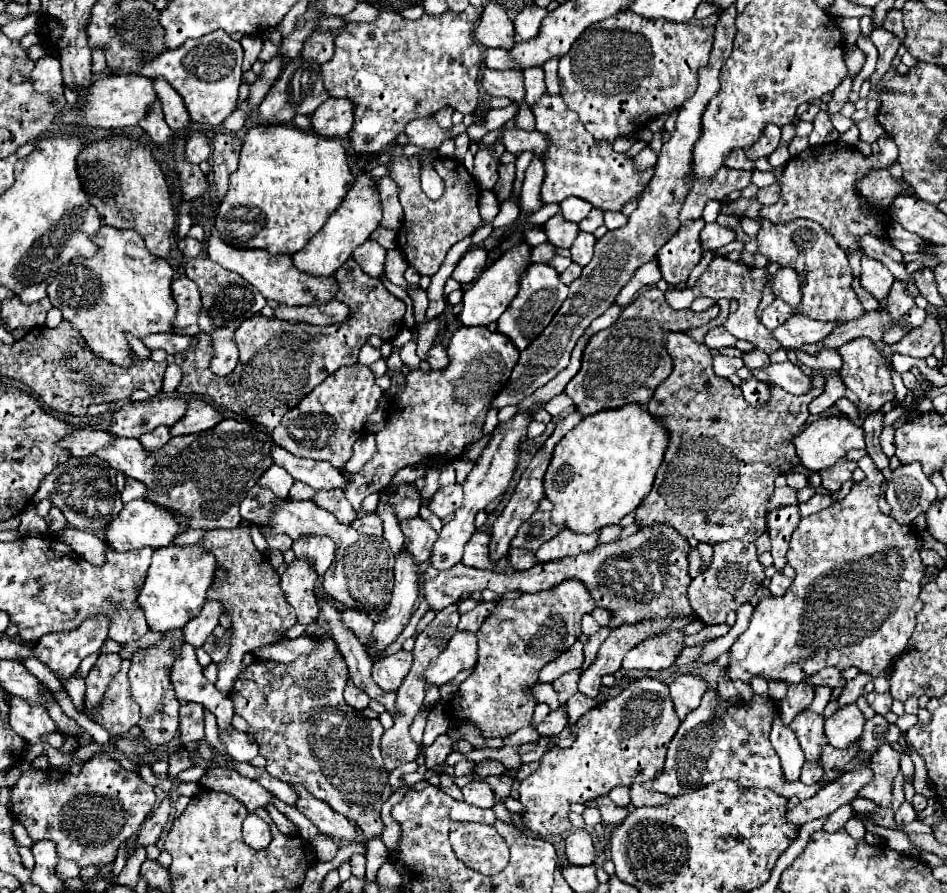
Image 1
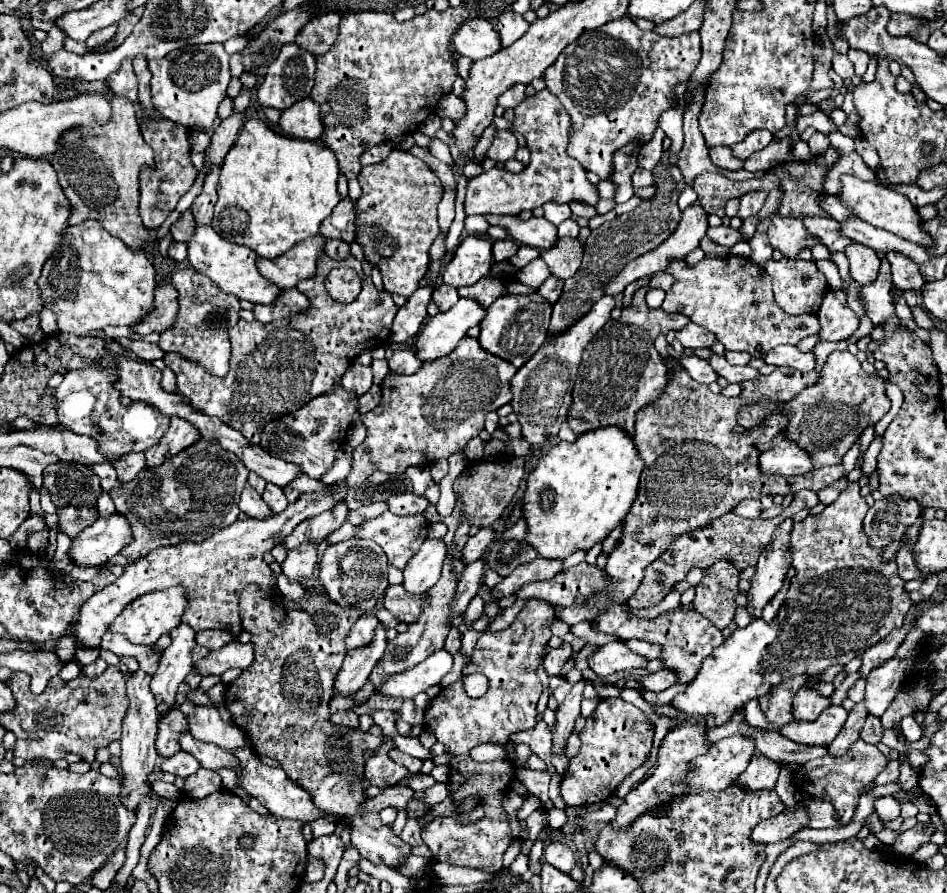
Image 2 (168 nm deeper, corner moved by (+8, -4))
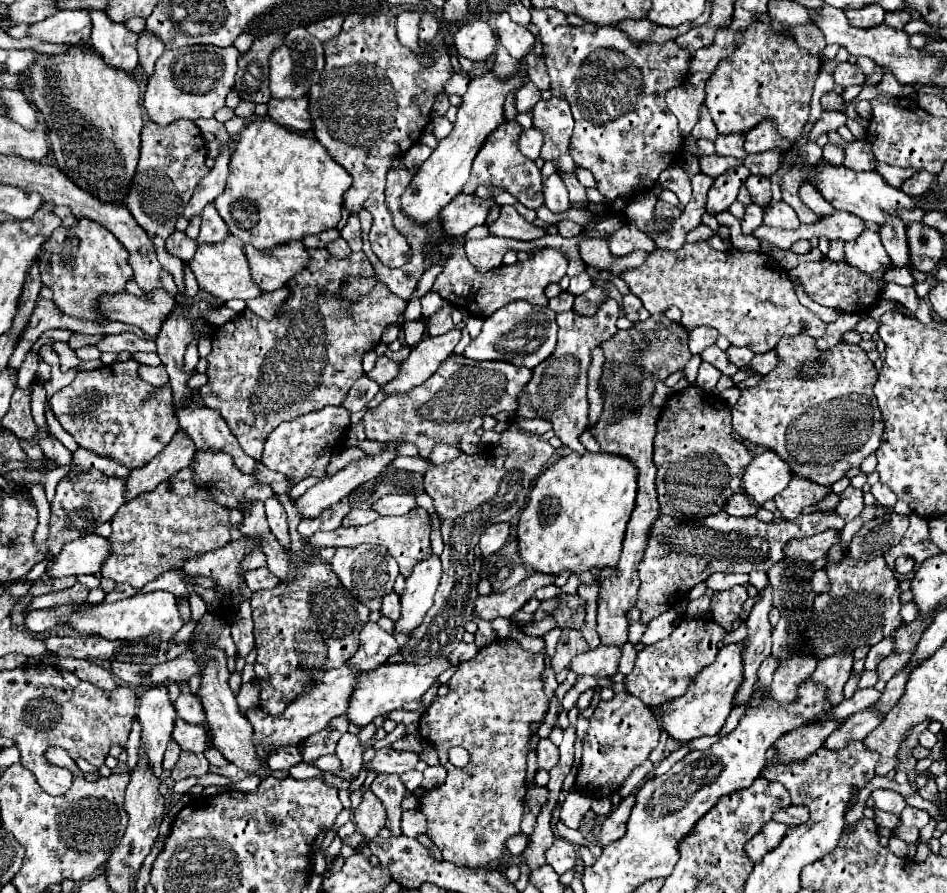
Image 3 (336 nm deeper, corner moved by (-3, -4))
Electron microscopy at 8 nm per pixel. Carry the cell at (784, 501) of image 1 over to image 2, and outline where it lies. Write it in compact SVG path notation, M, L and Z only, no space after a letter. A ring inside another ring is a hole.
M742 500L732 508L732 512L742 518L760 518L760 500Z

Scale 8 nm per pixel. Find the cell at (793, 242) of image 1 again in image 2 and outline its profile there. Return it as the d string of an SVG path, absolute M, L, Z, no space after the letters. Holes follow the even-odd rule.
M774 214L770 220L768 238L772 248L780 250L786 258L794 258L804 246L812 248L818 244L818 240L804 230L800 218L780 218L780 214Z

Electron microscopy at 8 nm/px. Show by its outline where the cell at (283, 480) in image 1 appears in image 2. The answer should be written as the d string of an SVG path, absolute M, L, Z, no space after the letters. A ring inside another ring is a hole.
M266 484L266 490L264 490L262 498L264 498L264 502L268 504L268 508L270 508L274 514L276 514L276 512L282 512L282 510L288 506L288 500L286 500L282 488L280 488L280 486L274 486L274 484Z

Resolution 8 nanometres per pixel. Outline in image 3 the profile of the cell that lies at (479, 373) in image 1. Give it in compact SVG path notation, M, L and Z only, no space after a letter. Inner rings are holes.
M451 354L443 366L421 386L405 394L391 394L377 408L363 416L369 440L407 440L419 448L419 456L429 460L437 444L459 448L459 440L467 432L481 428L483 416L497 416L499 412L513 414L517 410L519 390L529 382L531 370L509 362L485 360L475 362L461 354Z

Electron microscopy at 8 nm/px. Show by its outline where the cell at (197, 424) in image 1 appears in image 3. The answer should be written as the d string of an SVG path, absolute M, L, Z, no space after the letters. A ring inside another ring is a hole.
M179 430L173 440L145 466L131 470L127 480L127 500L155 490L155 486L163 480L167 480L171 474L175 474L181 468L187 468L195 460L195 444L187 436L185 430Z

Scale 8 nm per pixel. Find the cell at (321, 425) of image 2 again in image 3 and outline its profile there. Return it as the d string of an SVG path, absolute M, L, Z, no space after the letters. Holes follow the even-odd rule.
M325 406L321 410L303 414L291 422L279 424L267 438L261 462L275 472L287 474L295 484L307 476L327 476L327 466L337 448L343 446L345 432L349 430L351 412L345 406Z

